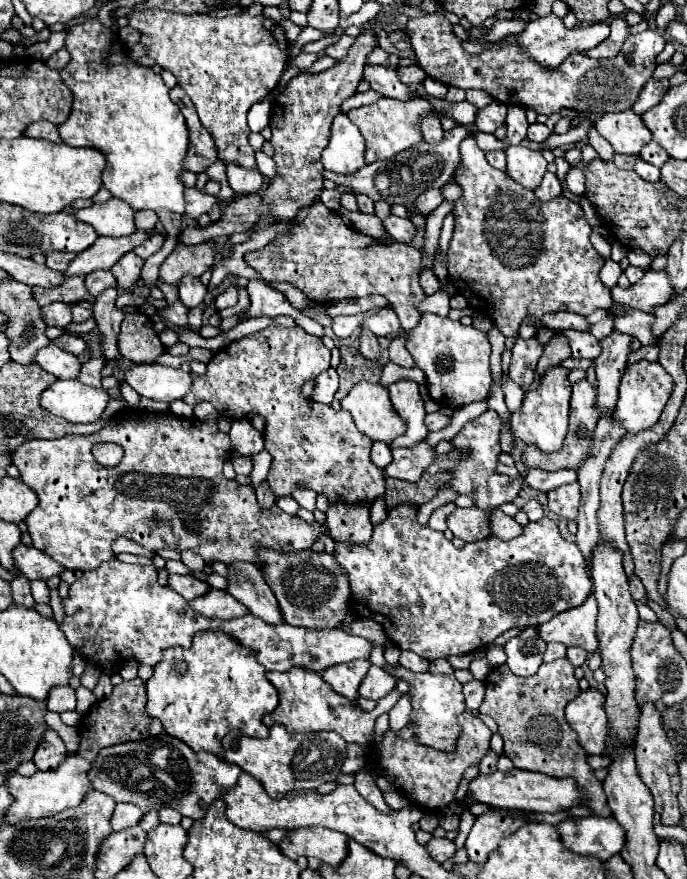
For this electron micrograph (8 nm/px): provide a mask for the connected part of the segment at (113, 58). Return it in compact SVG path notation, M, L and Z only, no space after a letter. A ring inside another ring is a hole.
M98 18L74 24L66 36L64 48L70 52L70 62L60 70L60 78L72 90L74 106L68 120L58 126L62 142L68 146L88 146L100 150L106 156L106 170L102 172L104 188L116 198L124 198L134 210L168 208L170 212L184 214L184 186L178 174L182 172L182 160L188 148L188 130L184 116L170 100L168 88L164 86L160 74L124 54L126 50L118 34L98 22Z

